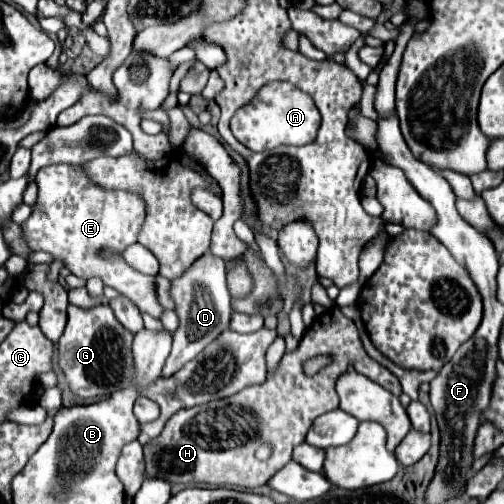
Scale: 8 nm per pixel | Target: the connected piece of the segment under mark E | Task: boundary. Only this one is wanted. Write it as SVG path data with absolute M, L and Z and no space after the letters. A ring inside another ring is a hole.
M51 164L49 168L41 168L35 180L39 186L39 196L31 206L31 216L21 224L27 246L31 250L51 254L55 262L63 262L71 274L83 280L93 276L101 278L105 286L119 290L141 312L147 312L159 320L165 308L157 298L155 276L137 272L123 258L125 248L137 242L137 234L145 220L143 200L129 192L103 190L89 182L77 166L67 164ZM105 250L111 250L111 256L105 256Z

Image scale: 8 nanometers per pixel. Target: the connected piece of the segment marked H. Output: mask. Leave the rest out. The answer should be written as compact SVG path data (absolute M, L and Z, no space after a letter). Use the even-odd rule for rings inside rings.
M331 308L313 320L297 350L281 358L275 376L267 376L265 384L173 414L163 434L143 446L145 478L161 478L171 484L211 484L243 490L267 484L273 472L279 472L293 460L293 448L305 442L313 420L339 408L335 384L337 378L347 372L349 362L355 362L359 374L369 376L373 382L379 382L391 394L399 396L399 380L365 352L357 326L347 320L339 308ZM319 354L331 356L331 362L317 374L307 376L303 370L305 362ZM263 442L273 444L275 456L267 462L257 462L253 454Z

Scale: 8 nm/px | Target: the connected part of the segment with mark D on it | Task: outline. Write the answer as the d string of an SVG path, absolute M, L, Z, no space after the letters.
M213 254L201 256L185 276L171 282L171 296L177 304L177 314L181 320L179 330L173 334L173 350L163 366L161 376L169 378L177 370L181 370L189 360L193 360L199 352L207 348L223 330L229 328L231 322L231 298L225 284L225 262Z

